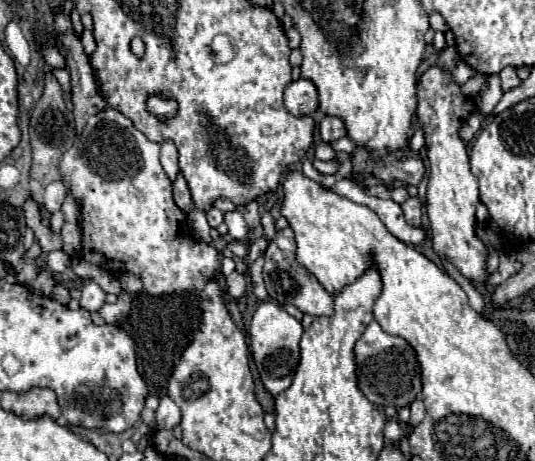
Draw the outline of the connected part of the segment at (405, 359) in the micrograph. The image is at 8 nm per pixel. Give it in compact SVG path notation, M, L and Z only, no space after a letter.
M375 320L367 326L363 336L357 340L355 360L357 360L359 388L377 406L403 408L409 406L421 392L421 366L415 350L407 340L383 332Z

